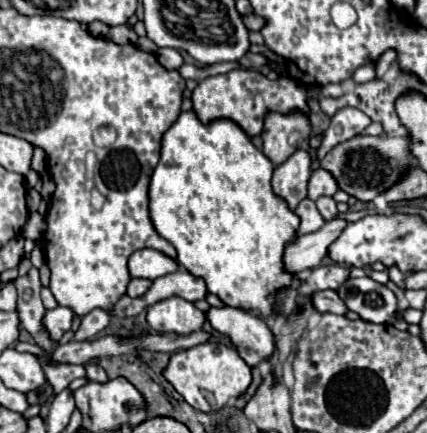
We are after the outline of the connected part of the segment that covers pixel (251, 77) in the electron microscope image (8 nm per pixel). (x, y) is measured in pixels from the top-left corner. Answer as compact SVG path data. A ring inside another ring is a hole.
M236 69L224 75L216 75L216 77L206 77L204 81L198 83L198 87L192 91L192 103L194 103L194 111L198 115L198 119L202 123L208 123L212 119L232 119L234 123L238 123L250 137L260 135L262 125L264 125L264 117L270 111L292 111L292 107L286 107L286 103L296 103L296 111L310 115L310 107L308 107L308 99L306 99L306 91L292 81L292 79L276 79L270 81L268 77L264 77L262 73L254 71L254 69Z

